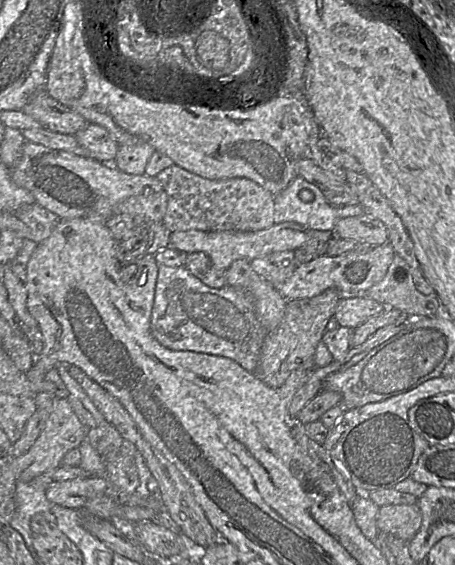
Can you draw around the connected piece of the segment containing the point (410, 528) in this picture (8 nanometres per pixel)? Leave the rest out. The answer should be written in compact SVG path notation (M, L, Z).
M418 504L386 505L379 508L376 522L381 533L409 541L421 528L422 515Z

